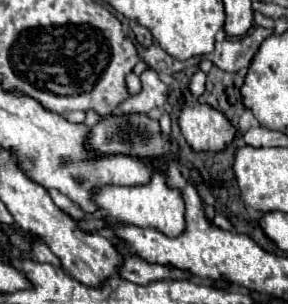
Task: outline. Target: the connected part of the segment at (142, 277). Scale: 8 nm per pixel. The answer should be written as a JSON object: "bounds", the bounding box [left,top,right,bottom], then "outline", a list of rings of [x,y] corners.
{"bounds":[118,257,190,285],"outline":[[[128,257],[122,261],[118,275],[126,281],[138,283],[138,285],[148,285],[154,281],[162,279],[188,279],[190,273],[178,271],[174,267],[162,267],[162,265],[150,265],[138,257]]]}

